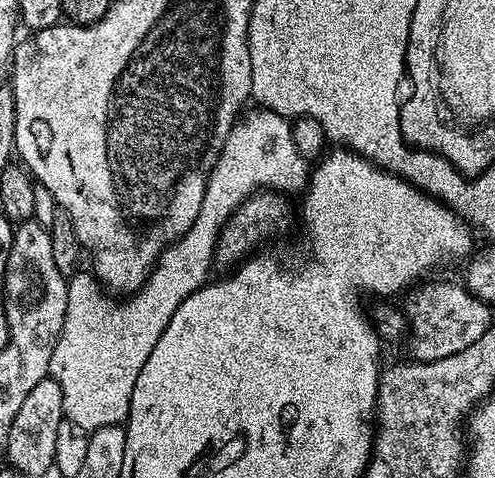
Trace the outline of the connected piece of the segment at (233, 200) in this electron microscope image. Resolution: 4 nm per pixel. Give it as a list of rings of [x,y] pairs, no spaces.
[[[213,163],[208,172],[202,207],[198,210],[198,218],[194,218],[194,226],[190,226],[186,234],[182,234],[161,252],[156,259],[155,267],[148,273],[148,279],[131,295],[124,299],[113,298],[101,291],[97,281],[91,275],[88,277],[77,274],[68,280],[66,322],[54,346],[54,354],[50,358],[48,371],[51,379],[56,380],[58,386],[62,386],[62,406],[69,425],[77,424],[78,427],[85,428],[85,433],[91,434],[102,426],[123,425],[127,421],[134,386],[138,382],[138,374],[142,374],[142,366],[146,366],[154,346],[158,346],[158,338],[162,338],[178,306],[182,306],[187,296],[194,295],[198,289],[204,287],[209,279],[208,271],[214,268],[216,243],[220,237],[220,231],[235,214],[237,206],[255,191],[257,191],[256,180],[232,180],[232,168],[217,168]]]

